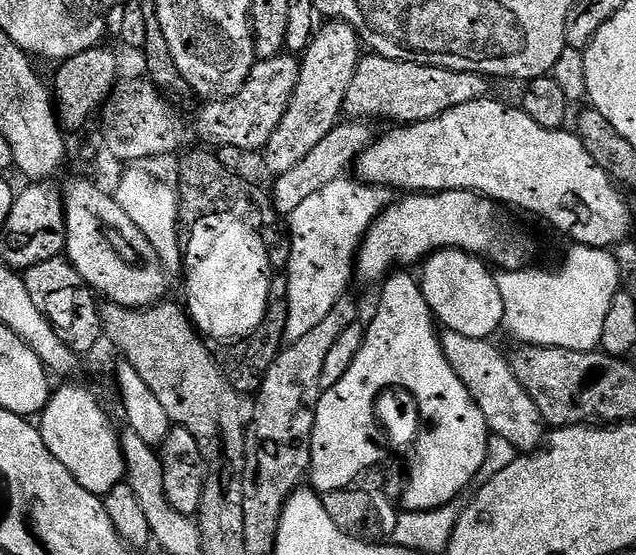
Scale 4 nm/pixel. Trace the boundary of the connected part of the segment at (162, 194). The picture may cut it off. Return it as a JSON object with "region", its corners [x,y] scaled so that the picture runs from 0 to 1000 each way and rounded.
{"region":[[[203,301],[197,314],[190,319],[190,328],[184,333],[184,348],[181,346],[181,360],[200,387],[200,395],[206,395],[206,402],[212,402],[212,409],[234,434],[234,447],[244,458],[245,468],[252,472],[261,486],[286,483],[288,441],[280,431],[281,423],[280,395],[278,395],[278,366],[280,353],[270,339],[266,341],[253,326],[245,326],[234,312],[226,312],[226,303]]]}

